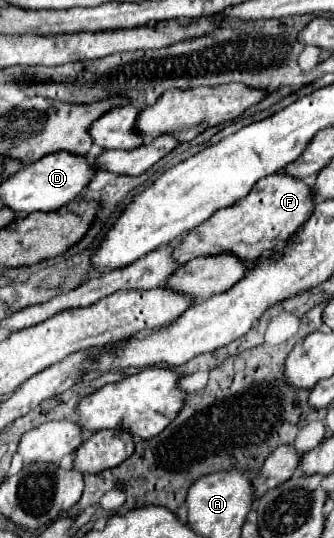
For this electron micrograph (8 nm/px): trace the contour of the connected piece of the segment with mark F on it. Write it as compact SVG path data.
M278 172L264 180L258 180L244 200L238 200L228 208L220 208L220 212L214 212L214 216L210 216L210 220L188 232L188 236L182 238L182 244L176 248L176 260L186 264L196 256L216 254L224 250L238 254L242 260L256 260L258 256L268 252L268 248L282 246L284 240L288 240L296 232L296 228L304 226L304 222L314 212L314 200L316 198L310 184L290 174Z

